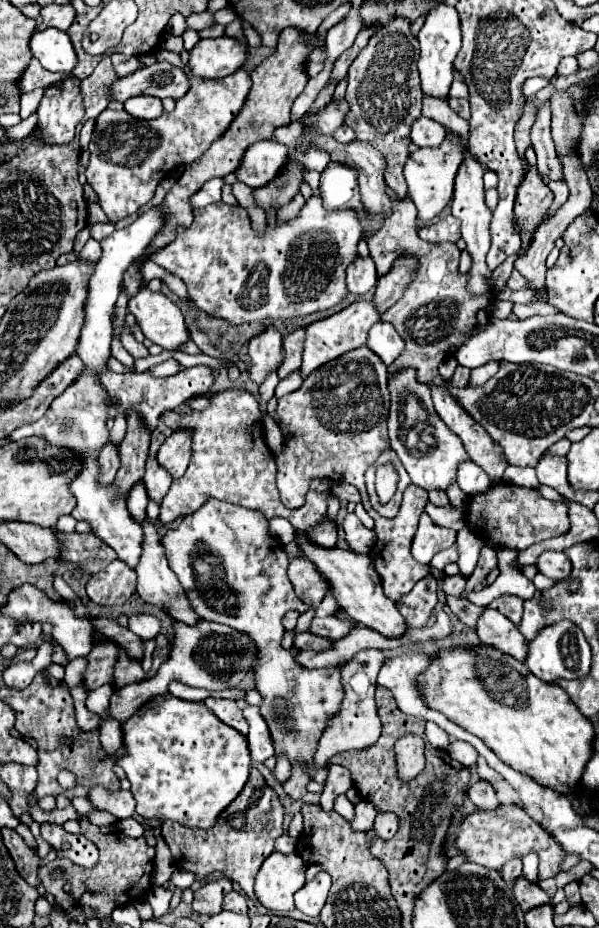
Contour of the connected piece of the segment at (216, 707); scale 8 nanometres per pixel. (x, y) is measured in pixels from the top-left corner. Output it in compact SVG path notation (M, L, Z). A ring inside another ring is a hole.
M208 697L208 699L204 699L204 705L226 725L234 727L236 731L240 731L244 735L248 733L248 723L246 723L246 719L242 719L242 709L236 705L236 701Z

